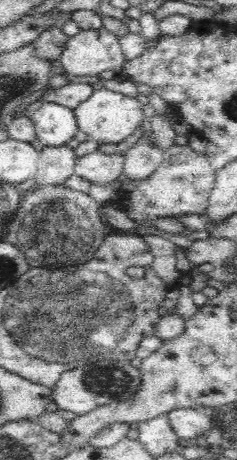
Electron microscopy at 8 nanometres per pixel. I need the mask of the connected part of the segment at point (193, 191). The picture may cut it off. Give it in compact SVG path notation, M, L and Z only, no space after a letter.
M173 145L164 150L163 162L152 175L135 181L121 175L120 198L128 200L128 217L147 225L153 218L177 218L187 214L206 214L211 191L216 181L216 172L203 153L197 153L189 145Z

